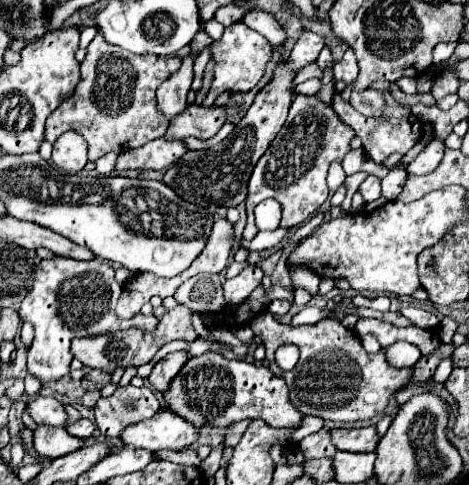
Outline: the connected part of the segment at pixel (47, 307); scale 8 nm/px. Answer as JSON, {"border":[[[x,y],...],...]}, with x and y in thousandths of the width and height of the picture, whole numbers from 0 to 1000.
{"border":[[[143,530],[92,534],[75,559],[70,592],[49,616],[45,658],[66,662],[75,699],[58,724],[58,765],[70,769],[92,794],[122,786],[147,769],[156,740],[151,703],[181,691],[241,687],[275,674],[326,682],[335,658],[326,649],[288,649],[288,658],[254,658],[245,645],[258,592],[245,579],[245,555],[220,538],[164,538]]]}

